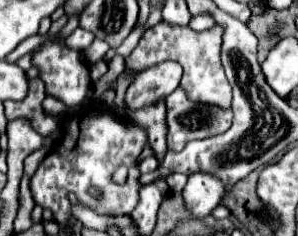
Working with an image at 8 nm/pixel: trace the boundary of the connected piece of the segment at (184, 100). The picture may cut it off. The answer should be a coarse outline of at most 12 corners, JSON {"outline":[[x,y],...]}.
{"outline":[[167,95],[167,147],[225,133],[233,109]]}

